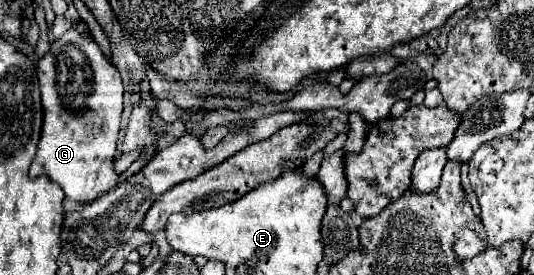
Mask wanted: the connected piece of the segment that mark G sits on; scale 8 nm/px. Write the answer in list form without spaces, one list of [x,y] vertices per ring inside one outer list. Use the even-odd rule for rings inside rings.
[[[77,26],[65,32],[51,48],[55,50],[45,54],[37,64],[43,128],[29,178],[45,174],[61,186],[65,198],[87,204],[119,184],[113,156],[123,110],[121,76],[95,40],[79,34]]]

